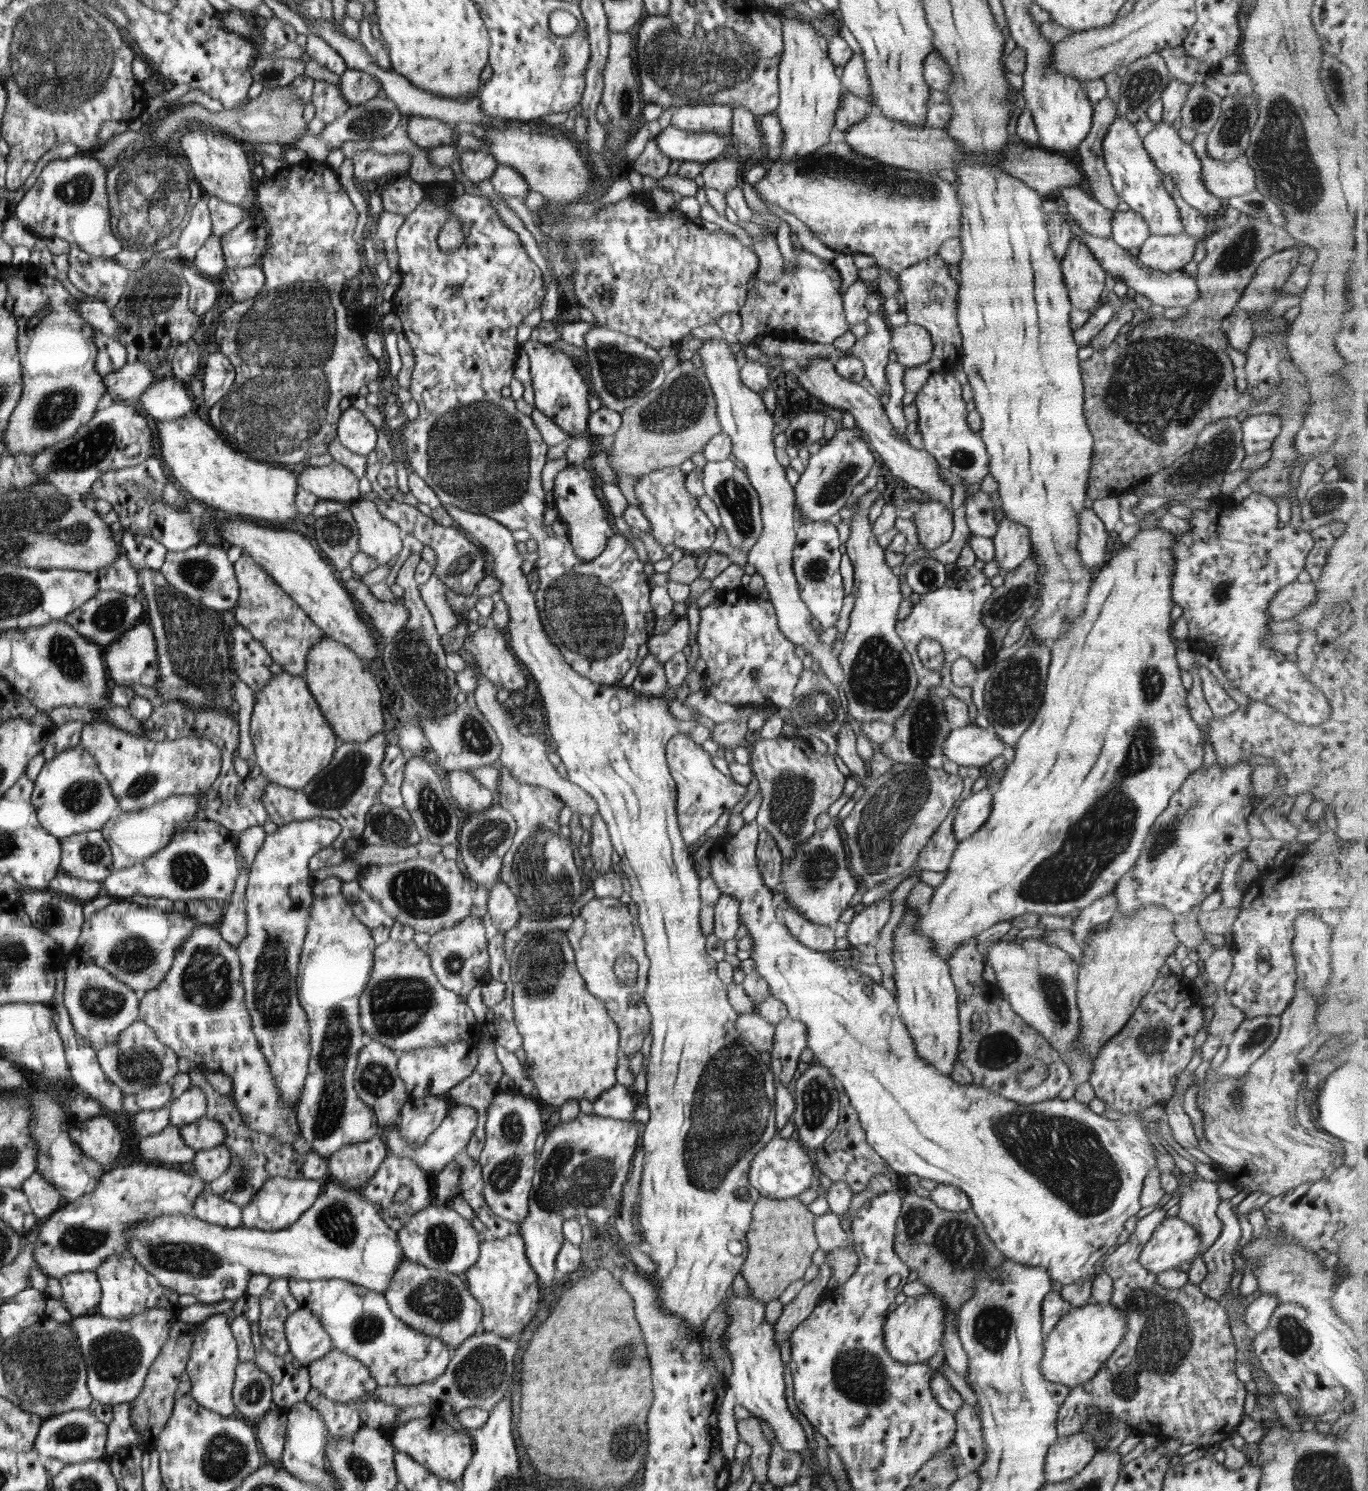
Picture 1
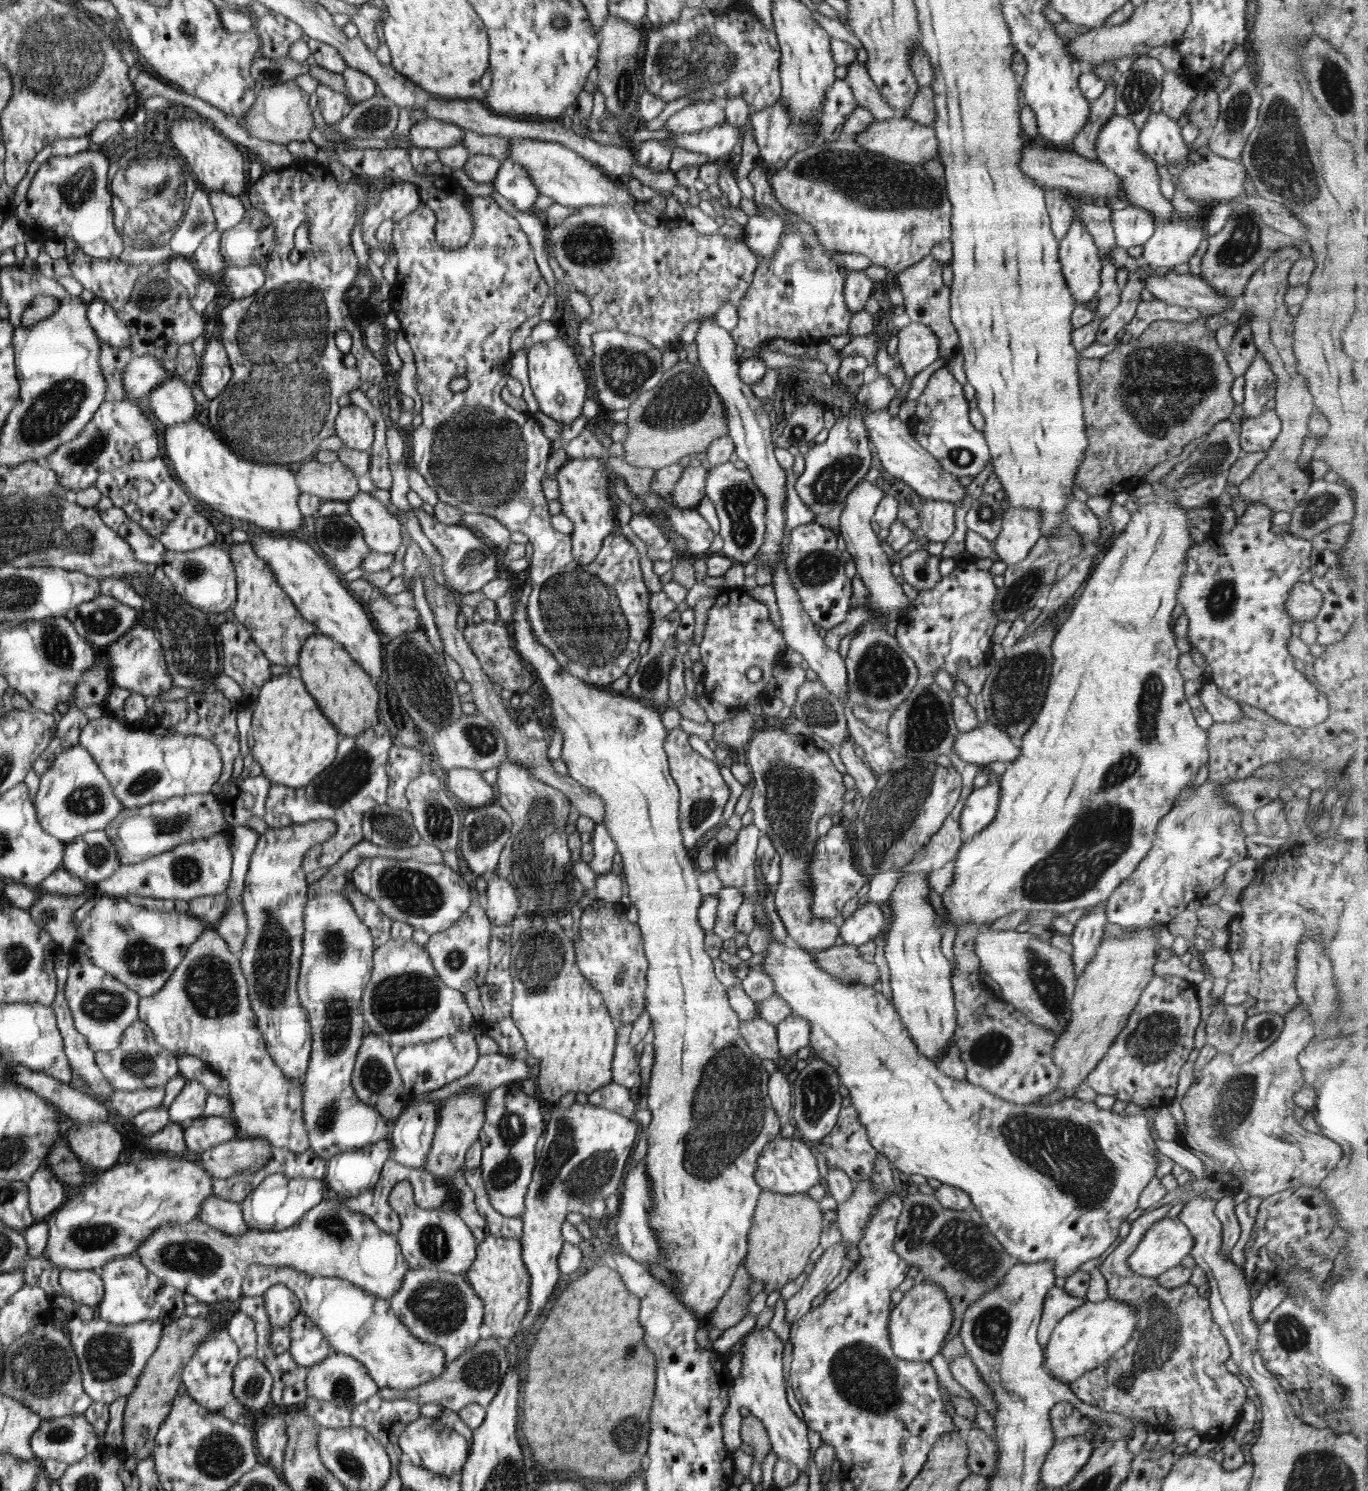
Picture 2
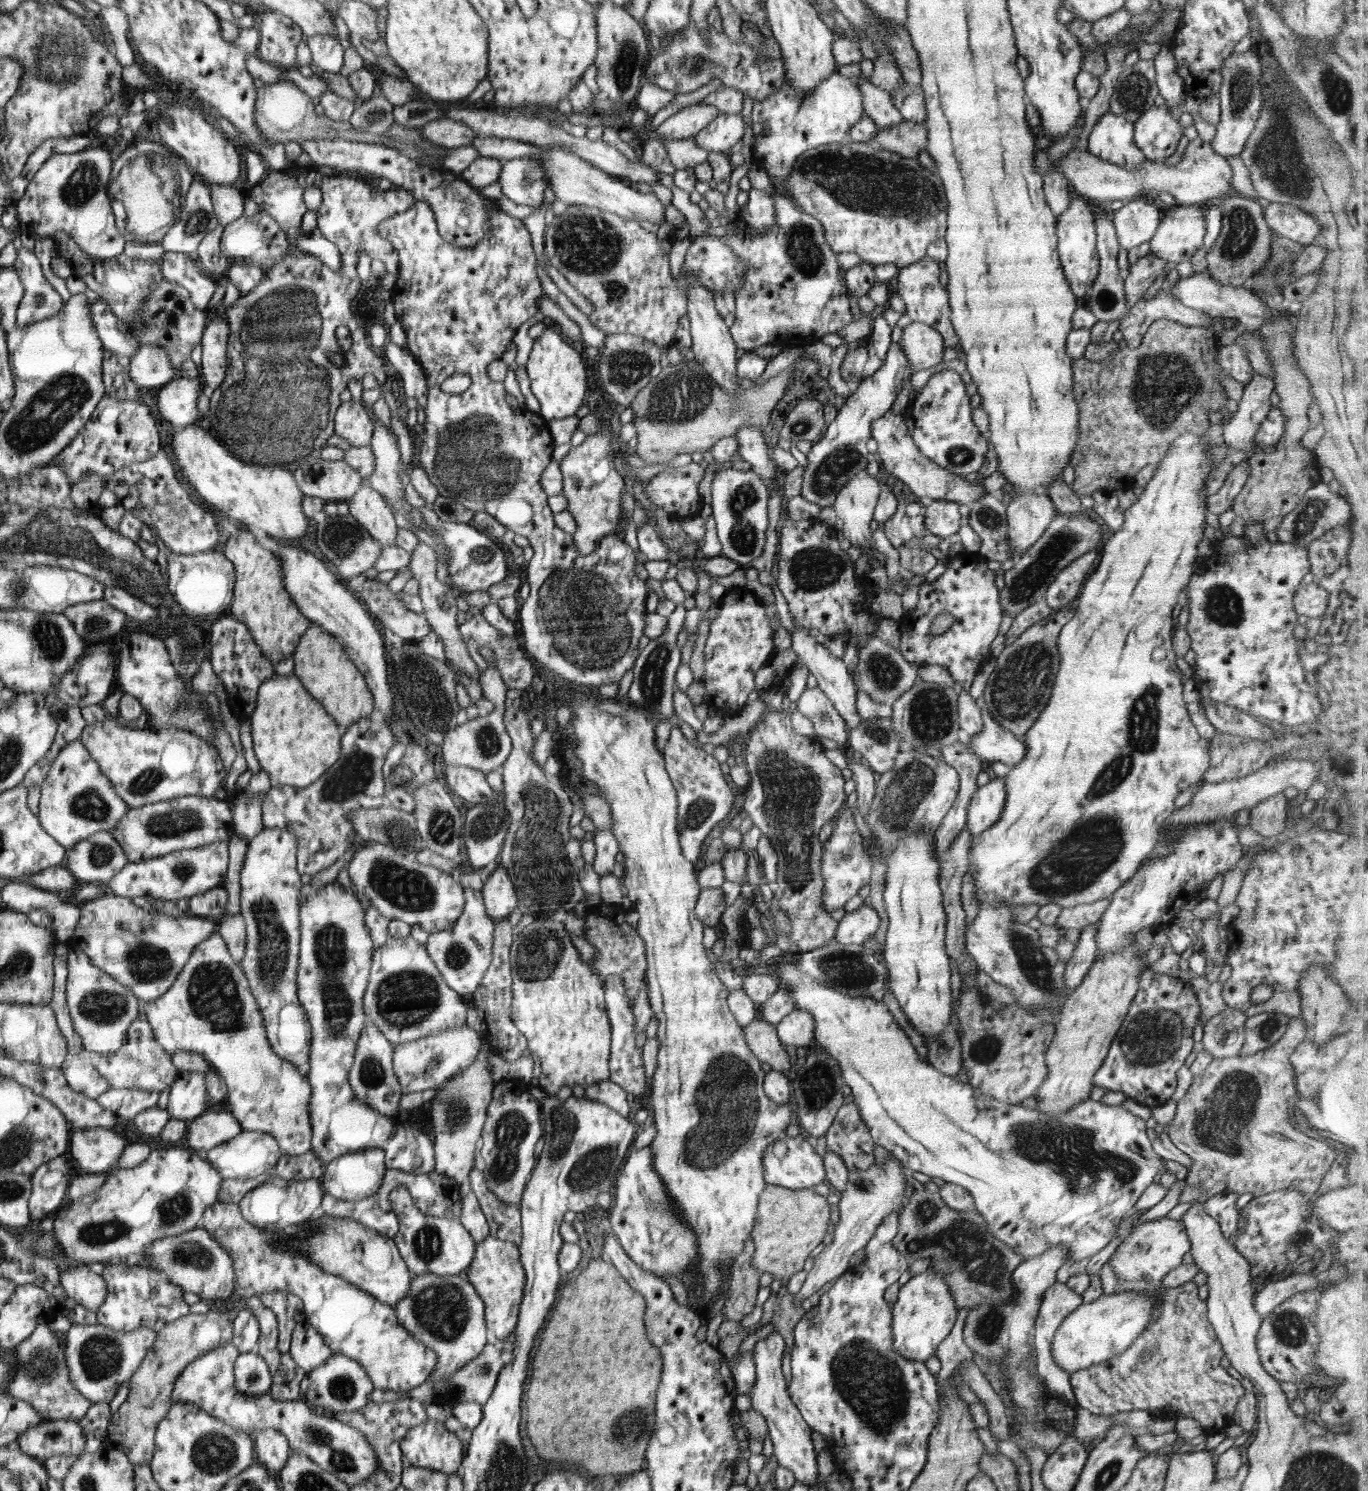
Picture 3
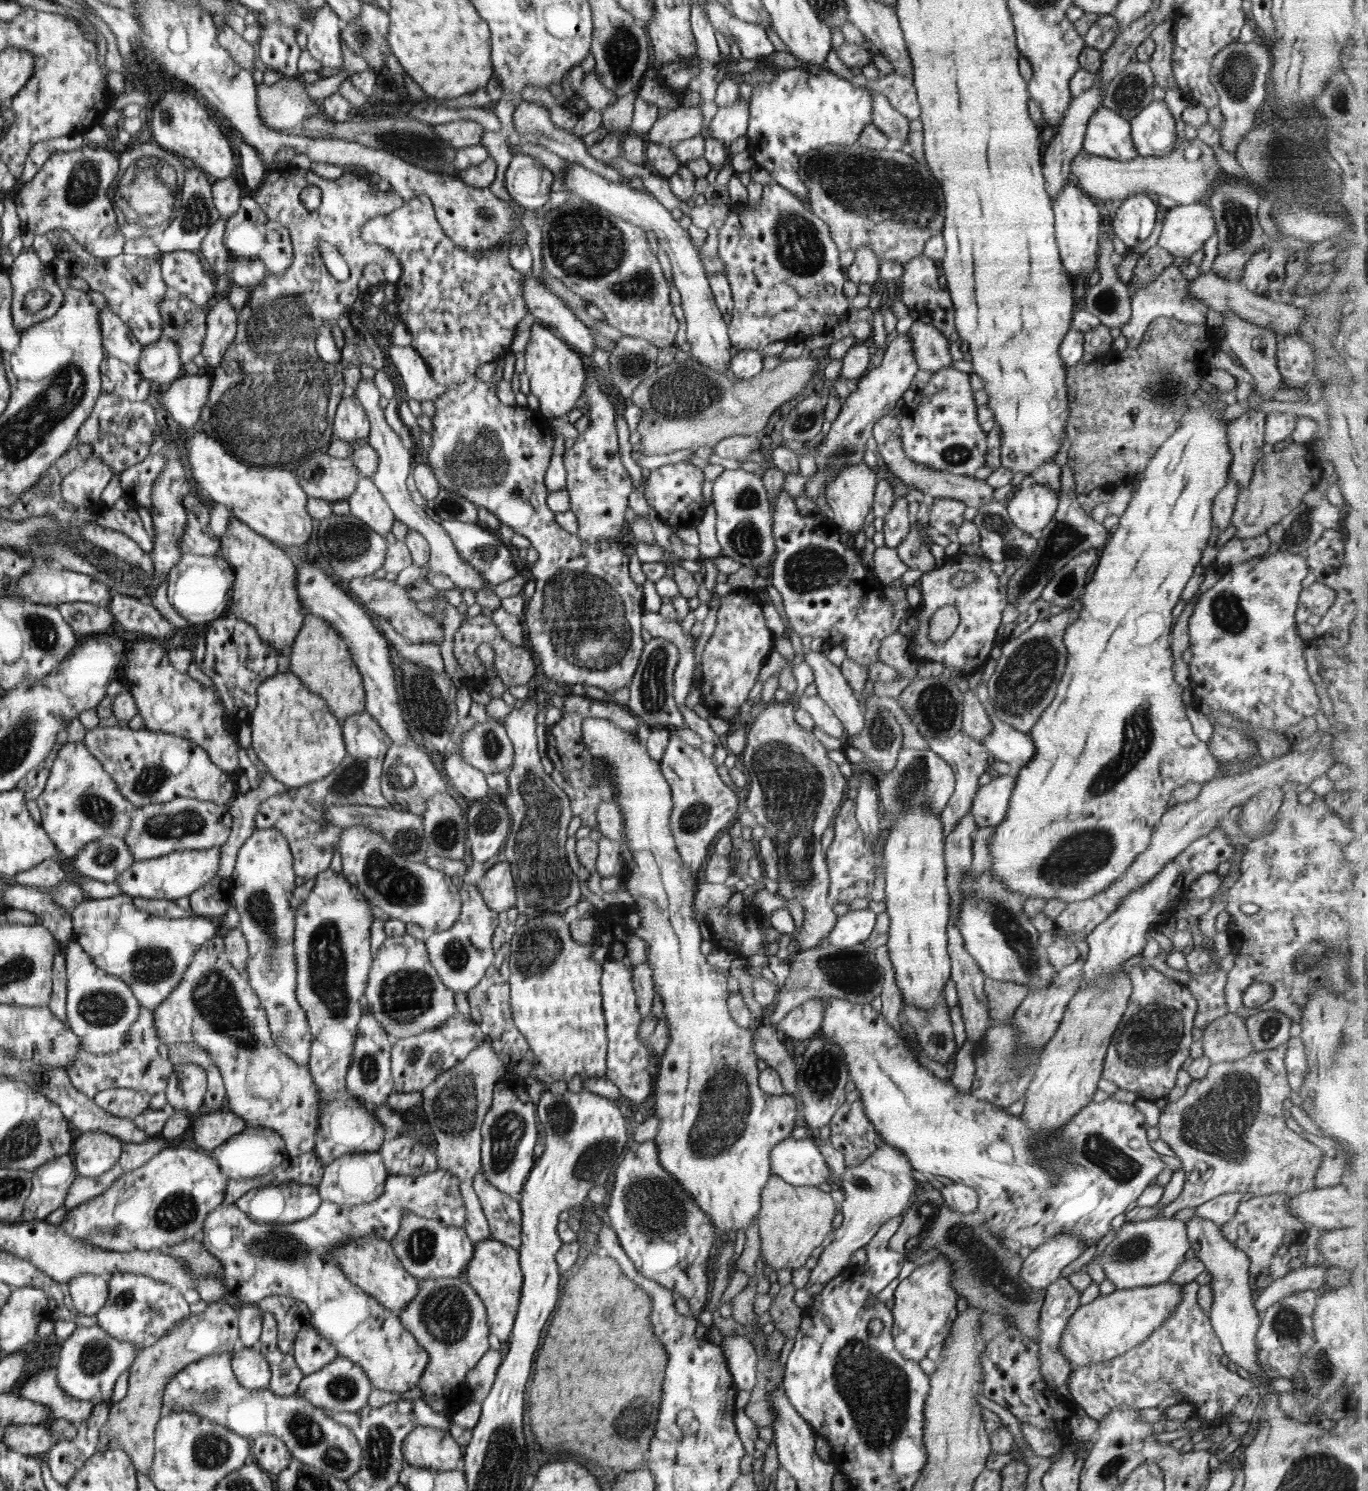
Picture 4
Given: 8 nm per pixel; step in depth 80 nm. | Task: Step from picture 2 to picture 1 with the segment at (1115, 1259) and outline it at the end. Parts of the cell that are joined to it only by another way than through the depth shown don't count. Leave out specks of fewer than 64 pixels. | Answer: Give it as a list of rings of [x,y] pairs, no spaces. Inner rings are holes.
[[[1163,1208],[1156,1209],[1138,1219],[1128,1240],[1116,1248],[1102,1264],[1104,1273],[1113,1282],[1111,1303],[1125,1314],[1127,1331],[1118,1348],[1105,1360],[1099,1371],[1081,1385],[1078,1391],[1072,1389],[1071,1394],[1066,1396],[1057,1414],[1057,1436],[1068,1436],[1084,1430],[1083,1426],[1088,1419],[1085,1411],[1096,1406],[1109,1409],[1139,1434],[1155,1435],[1161,1442],[1179,1438],[1182,1445],[1196,1443],[1197,1448],[1205,1448],[1232,1438],[1236,1426],[1245,1417],[1246,1388],[1234,1372],[1237,1349],[1225,1307],[1203,1294],[1199,1284],[1188,1282],[1182,1288],[1164,1288],[1158,1284],[1156,1275],[1142,1269],[1138,1263],[1138,1256],[1146,1241],[1165,1219],[1166,1211]]]

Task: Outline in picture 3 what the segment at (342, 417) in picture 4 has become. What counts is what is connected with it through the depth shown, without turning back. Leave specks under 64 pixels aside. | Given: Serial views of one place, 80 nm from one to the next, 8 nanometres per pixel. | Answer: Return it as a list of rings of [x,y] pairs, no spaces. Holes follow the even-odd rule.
[[[352,399],[346,402],[342,401],[342,406],[337,408],[335,416],[335,433],[340,438],[344,438],[351,447],[371,446],[376,426],[362,404]]]

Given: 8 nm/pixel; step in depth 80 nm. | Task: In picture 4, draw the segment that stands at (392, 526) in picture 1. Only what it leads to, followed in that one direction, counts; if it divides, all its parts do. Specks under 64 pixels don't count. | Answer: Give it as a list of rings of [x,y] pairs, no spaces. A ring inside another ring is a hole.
[[[362,477],[358,481],[353,496],[348,498],[351,514],[360,518],[371,529],[378,531],[382,536],[387,536],[396,518],[385,495],[374,484],[372,477]]]

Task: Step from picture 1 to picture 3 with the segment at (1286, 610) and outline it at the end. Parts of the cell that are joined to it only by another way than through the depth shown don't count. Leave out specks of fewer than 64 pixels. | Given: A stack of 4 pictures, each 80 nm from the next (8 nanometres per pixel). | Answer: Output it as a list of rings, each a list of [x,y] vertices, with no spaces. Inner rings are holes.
[[[1316,583],[1303,584],[1299,586],[1294,595],[1295,611],[1308,619],[1322,617],[1329,603],[1329,592]]]

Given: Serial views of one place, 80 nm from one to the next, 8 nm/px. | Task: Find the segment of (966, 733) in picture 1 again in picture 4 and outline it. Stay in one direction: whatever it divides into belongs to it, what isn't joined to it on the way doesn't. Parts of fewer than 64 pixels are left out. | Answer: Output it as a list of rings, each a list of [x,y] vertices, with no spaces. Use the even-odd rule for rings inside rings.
[[[989,700],[982,706],[992,722],[992,733],[982,740],[982,744],[987,748],[989,756],[992,756],[994,761],[1006,762],[1013,773],[1018,773],[1035,755],[1035,744],[1031,734],[1016,732],[1008,724],[1000,722],[996,718],[994,708]]]

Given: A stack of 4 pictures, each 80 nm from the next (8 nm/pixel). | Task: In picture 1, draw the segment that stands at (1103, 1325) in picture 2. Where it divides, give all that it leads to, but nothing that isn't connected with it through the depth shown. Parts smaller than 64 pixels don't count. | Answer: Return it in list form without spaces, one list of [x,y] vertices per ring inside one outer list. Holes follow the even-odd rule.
[[[1089,1302],[1072,1307],[1043,1339],[1041,1373],[1046,1380],[1069,1386],[1078,1391],[1103,1366],[1105,1360],[1118,1348],[1127,1331],[1125,1314],[1110,1303]]]

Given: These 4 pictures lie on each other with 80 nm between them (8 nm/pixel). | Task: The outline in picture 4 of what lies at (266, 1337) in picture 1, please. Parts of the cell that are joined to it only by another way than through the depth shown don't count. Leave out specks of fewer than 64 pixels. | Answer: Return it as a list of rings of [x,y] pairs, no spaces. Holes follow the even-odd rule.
[[[268,1296],[257,1304],[277,1319],[277,1343],[282,1352],[292,1352],[298,1331],[311,1322],[309,1308],[289,1296]]]

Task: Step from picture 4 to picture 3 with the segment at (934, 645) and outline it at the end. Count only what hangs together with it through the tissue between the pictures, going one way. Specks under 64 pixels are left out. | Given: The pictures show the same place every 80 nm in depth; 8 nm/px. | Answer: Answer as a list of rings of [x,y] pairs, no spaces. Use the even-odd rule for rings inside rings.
[[[960,552],[948,560],[947,569],[931,583],[920,581],[919,598],[916,606],[905,613],[902,619],[899,652],[906,661],[915,664],[917,668],[925,665],[939,664],[950,673],[954,681],[962,685],[962,690],[969,692],[971,683],[981,670],[984,660],[991,655],[990,646],[998,636],[998,628],[1003,616],[1000,604],[1000,591],[994,583],[996,574],[987,569],[987,560],[980,553]],[[942,611],[956,615],[955,623],[944,634],[931,635],[930,627],[933,618]]]

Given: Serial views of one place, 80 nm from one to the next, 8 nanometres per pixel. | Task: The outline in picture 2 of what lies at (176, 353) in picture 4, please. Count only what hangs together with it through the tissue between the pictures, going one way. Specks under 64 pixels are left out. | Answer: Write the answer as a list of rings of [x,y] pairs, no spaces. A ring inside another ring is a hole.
[[[154,355],[132,356],[122,378],[129,399],[142,398],[171,377]]]

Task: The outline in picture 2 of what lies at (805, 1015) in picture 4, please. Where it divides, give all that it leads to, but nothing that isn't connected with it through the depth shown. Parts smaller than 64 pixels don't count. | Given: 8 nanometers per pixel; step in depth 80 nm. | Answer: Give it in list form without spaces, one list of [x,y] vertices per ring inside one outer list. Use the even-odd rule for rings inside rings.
[[[789,1014],[782,1022],[775,1025],[777,1028],[777,1041],[781,1056],[776,1062],[778,1071],[780,1071],[794,1052],[798,1052],[801,1048],[808,1047],[810,1042],[810,1023],[794,1014]]]

